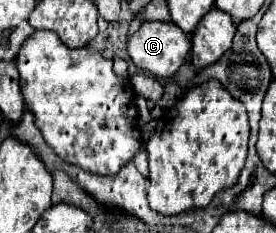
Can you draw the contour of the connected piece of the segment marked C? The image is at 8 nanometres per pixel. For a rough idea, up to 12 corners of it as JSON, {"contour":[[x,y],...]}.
{"contour":[[143,21],[127,41],[139,69],[165,79],[183,65],[189,37],[175,23]]}

